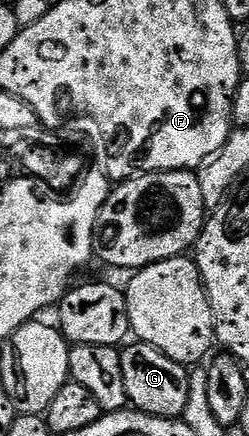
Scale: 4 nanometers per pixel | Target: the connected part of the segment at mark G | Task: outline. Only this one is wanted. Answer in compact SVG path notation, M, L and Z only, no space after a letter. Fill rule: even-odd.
M125 344L120 349L122 377L126 379L126 393L131 408L141 413L148 413L151 417L183 418L192 386L189 366L174 363L170 355L162 355L162 351L149 345L131 344Z

